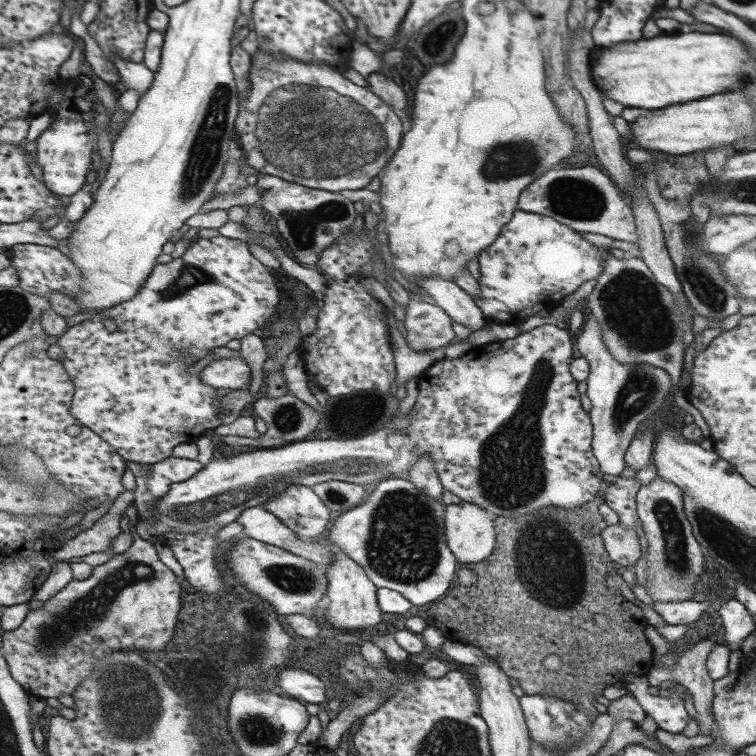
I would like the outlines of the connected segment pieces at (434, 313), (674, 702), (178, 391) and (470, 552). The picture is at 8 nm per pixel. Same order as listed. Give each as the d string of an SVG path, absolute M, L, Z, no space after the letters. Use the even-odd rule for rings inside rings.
M410 300L406 310L404 326L408 333L404 340L412 350L416 352L433 351L438 347L450 345L451 340L455 338L452 330L453 320L435 303Z
M677 692L670 693L668 700L654 696L654 700L637 699L637 701L641 704L647 716L653 718L657 729L680 734L688 726L690 716L684 708L684 700L680 700L676 696Z
M222 235L212 237L211 239L197 237L190 242L182 257L173 258L172 261L165 264L157 263L154 267L153 276L145 283L145 286L134 300L102 311L102 313L92 319L74 325L64 337L59 338L58 344L66 354L66 359L63 361L66 362L70 374L73 374L74 382L77 382L74 416L86 426L90 426L92 430L97 430L98 434L101 434L108 442L111 442L128 461L143 465L156 465L157 462L173 455L173 449L178 444L178 440L180 440L180 444L192 443L192 440L196 440L196 436L200 436L204 430L216 428L222 424L222 419L218 418L222 405L220 405L220 398L216 395L217 389L213 386L208 386L200 377L200 373L188 372L188 367L206 356L210 349L225 347L226 343L230 342L230 340L242 339L252 334L254 330L264 328L266 322L270 322L274 318L276 306L278 306L276 280L272 278L272 274L256 258L250 256L248 244L244 244L244 241L238 239L226 238ZM104 318L113 318L116 321L118 324L116 332L108 332L106 330Z
M474 503L445 505L446 544L464 566L490 557L496 547L494 519Z

